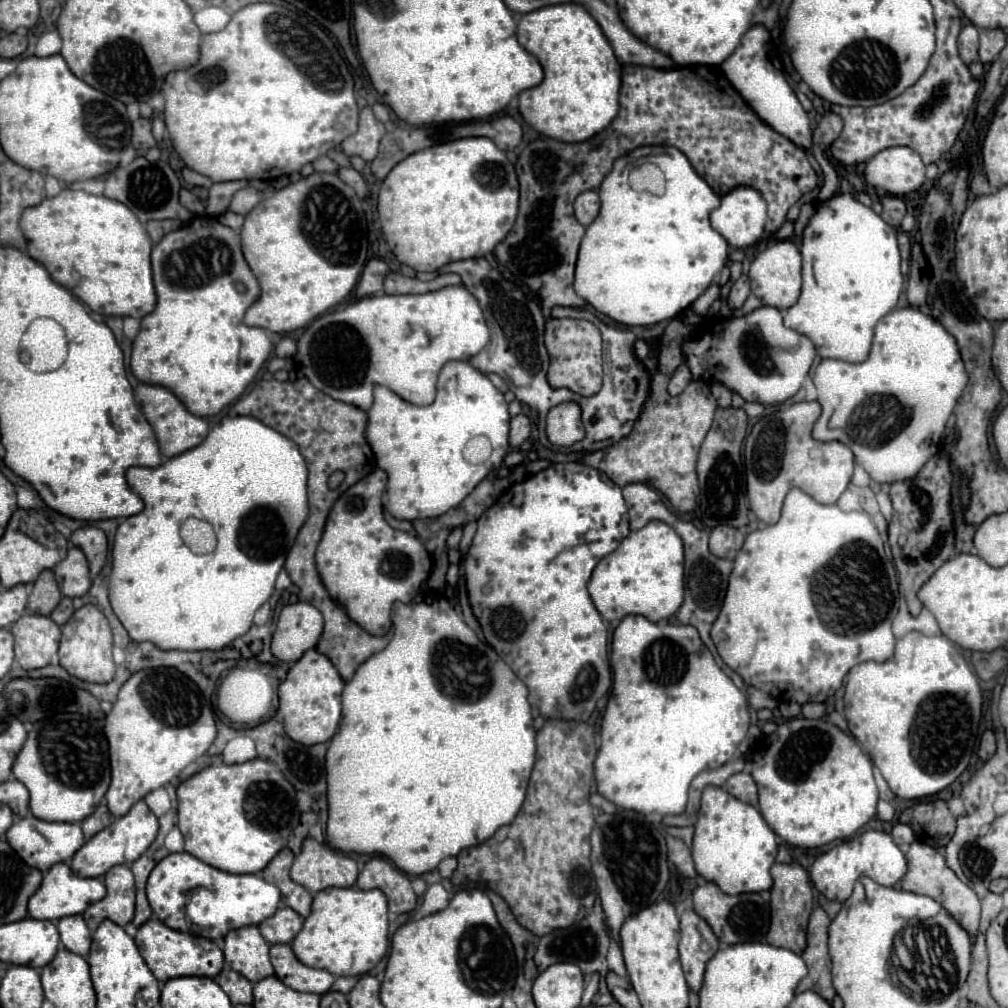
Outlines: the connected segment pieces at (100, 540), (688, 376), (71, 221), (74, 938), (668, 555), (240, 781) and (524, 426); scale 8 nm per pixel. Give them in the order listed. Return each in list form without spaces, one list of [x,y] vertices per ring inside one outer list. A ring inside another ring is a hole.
[[[82,527],[76,529],[70,537],[70,541],[84,551],[88,563],[90,563],[90,571],[92,575],[96,575],[104,561],[106,561],[106,553],[108,553],[108,543],[106,543],[106,535],[102,529],[98,527]]]
[[[680,365],[674,375],[670,377],[670,383],[668,383],[668,393],[670,395],[678,395],[682,393],[682,389],[692,381],[692,373],[690,373],[690,367],[688,365]]]
[[[64,189],[60,195],[52,199],[44,199],[40,205],[28,207],[22,213],[20,227],[24,231],[24,237],[28,239],[30,257],[40,261],[48,269],[54,281],[70,289],[92,311],[104,315],[142,319],[154,309],[156,291],[154,291],[150,257],[153,241],[148,237],[138,217],[134,217],[134,213],[120,201],[108,199],[102,193],[96,197],[86,191]]]
[[[80,915],[74,917],[62,917],[58,921],[58,931],[60,931],[60,941],[64,947],[76,955],[86,957],[90,951],[90,931]]]
[[[650,521],[646,527],[632,531],[614,553],[598,561],[588,582],[588,593],[600,615],[608,621],[626,615],[644,615],[650,621],[668,619],[684,599],[682,539],[664,521]]]
[[[252,759],[240,765],[206,767],[178,787],[178,829],[184,835],[186,851],[226,873],[258,873],[274,855],[286,847],[288,835],[298,823],[296,789],[284,779],[272,761]]]
[[[518,415],[510,421],[510,447],[520,447],[530,437],[530,421],[526,415]]]

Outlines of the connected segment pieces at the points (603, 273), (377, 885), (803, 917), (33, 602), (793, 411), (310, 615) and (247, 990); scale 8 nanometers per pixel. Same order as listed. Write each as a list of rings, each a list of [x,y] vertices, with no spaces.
[[[651,146],[651,155],[648,157],[650,162],[646,163],[656,163],[666,175],[666,195],[660,197],[652,193],[636,193],[630,187],[630,173],[626,176],[630,156],[641,154],[641,147],[633,152],[620,157],[600,185],[600,215],[594,219],[594,223],[586,229],[586,235],[582,237],[573,287],[596,311],[612,317],[616,323],[628,327],[646,327],[674,319],[708,289],[708,285],[724,267],[724,261],[728,257],[728,243],[720,233],[710,227],[708,219],[710,213],[720,205],[720,197],[694,171],[682,151],[673,146]]]
[[[376,857],[366,863],[364,871],[358,875],[358,887],[384,891],[392,913],[408,913],[418,901],[410,879],[384,857]]]
[[[774,863],[772,869],[774,885],[770,889],[770,929],[768,929],[768,943],[774,947],[784,947],[794,953],[802,953],[806,947],[806,925],[808,915],[812,911],[812,885],[808,873],[796,863],[784,865]]]
[[[42,571],[38,581],[32,587],[30,599],[28,599],[28,613],[38,613],[38,615],[50,615],[54,607],[60,603],[62,595],[58,589],[58,583],[54,579],[52,571]]]
[[[792,403],[776,413],[762,417],[750,431],[744,447],[744,465],[748,479],[748,499],[752,513],[764,523],[776,523],[782,501],[792,487],[802,489],[818,503],[836,503],[846,491],[852,471],[854,455],[844,443],[822,443],[812,439],[812,425],[820,417],[820,403]]]
[[[310,603],[286,605],[272,635],[272,655],[280,661],[298,661],[304,651],[316,647],[324,627],[322,613]]]
[[[224,967],[222,973],[216,977],[216,983],[224,989],[224,993],[230,997],[232,1005],[252,1005],[252,983],[242,977],[238,971],[232,971],[230,967]]]

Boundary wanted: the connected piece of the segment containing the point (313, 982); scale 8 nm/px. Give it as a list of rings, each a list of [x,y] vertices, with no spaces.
[[[272,945],[270,947],[270,961],[274,965],[276,977],[290,985],[290,989],[308,991],[316,995],[324,995],[330,991],[334,983],[334,975],[324,969],[312,969],[296,959],[290,945]]]

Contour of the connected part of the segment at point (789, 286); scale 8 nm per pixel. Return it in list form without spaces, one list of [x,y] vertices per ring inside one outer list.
[[[778,241],[764,249],[750,267],[750,285],[752,293],[762,299],[764,305],[776,307],[776,309],[788,309],[792,307],[798,297],[800,297],[800,287],[802,287],[802,255],[800,249],[792,241]]]

